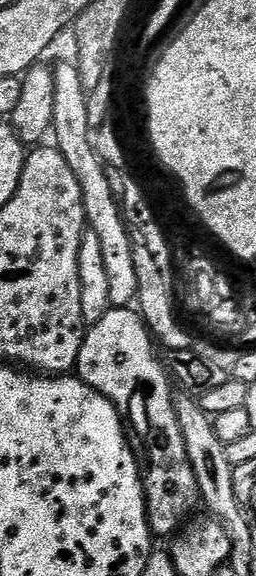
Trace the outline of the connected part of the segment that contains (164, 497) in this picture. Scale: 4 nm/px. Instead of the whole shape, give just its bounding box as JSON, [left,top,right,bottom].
[75,308,201,539]

